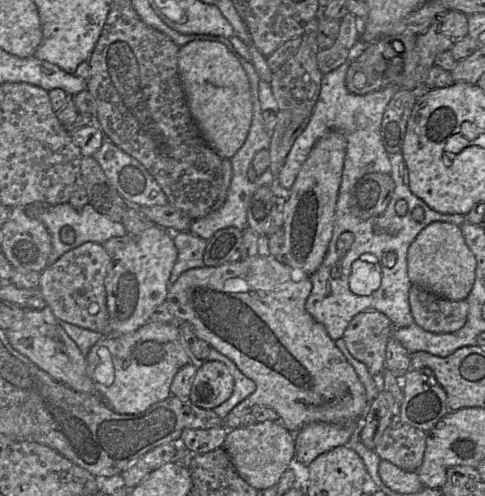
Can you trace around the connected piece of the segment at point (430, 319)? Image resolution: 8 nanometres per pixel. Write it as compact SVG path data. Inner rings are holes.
M418 286L409 291L413 322L432 333L452 333L461 329L467 320L468 303L437 296Z

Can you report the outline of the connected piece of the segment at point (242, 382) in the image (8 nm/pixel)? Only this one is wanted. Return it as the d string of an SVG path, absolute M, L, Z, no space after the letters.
M213 349L207 356L208 360L221 361L224 363L234 379L234 389L231 397L223 404L213 409L214 413L224 419L230 411L239 403L249 397L256 389L255 383L247 378L228 357L222 355L217 350Z

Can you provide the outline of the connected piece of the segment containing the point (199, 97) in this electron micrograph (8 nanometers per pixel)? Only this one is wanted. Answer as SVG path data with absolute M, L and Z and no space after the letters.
M195 40L180 48L178 69L188 106L202 137L222 159L232 158L244 144L252 121L251 87L241 63L224 44Z

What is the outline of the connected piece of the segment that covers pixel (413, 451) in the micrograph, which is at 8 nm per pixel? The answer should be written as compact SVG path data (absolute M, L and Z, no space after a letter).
M408 424L391 425L374 449L381 460L387 460L407 472L417 472L426 448L426 433Z

